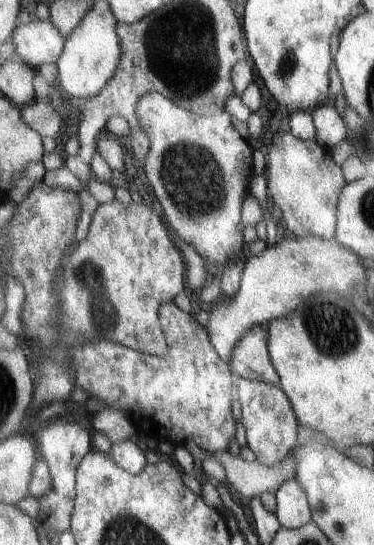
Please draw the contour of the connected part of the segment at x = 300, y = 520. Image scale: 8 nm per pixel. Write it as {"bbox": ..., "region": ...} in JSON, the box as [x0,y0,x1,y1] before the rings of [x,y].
{"bbox":[276,479,314,529],"region":[[[290,479],[276,493],[278,512],[286,528],[299,529],[314,522],[313,510],[306,490],[297,479]]]}

